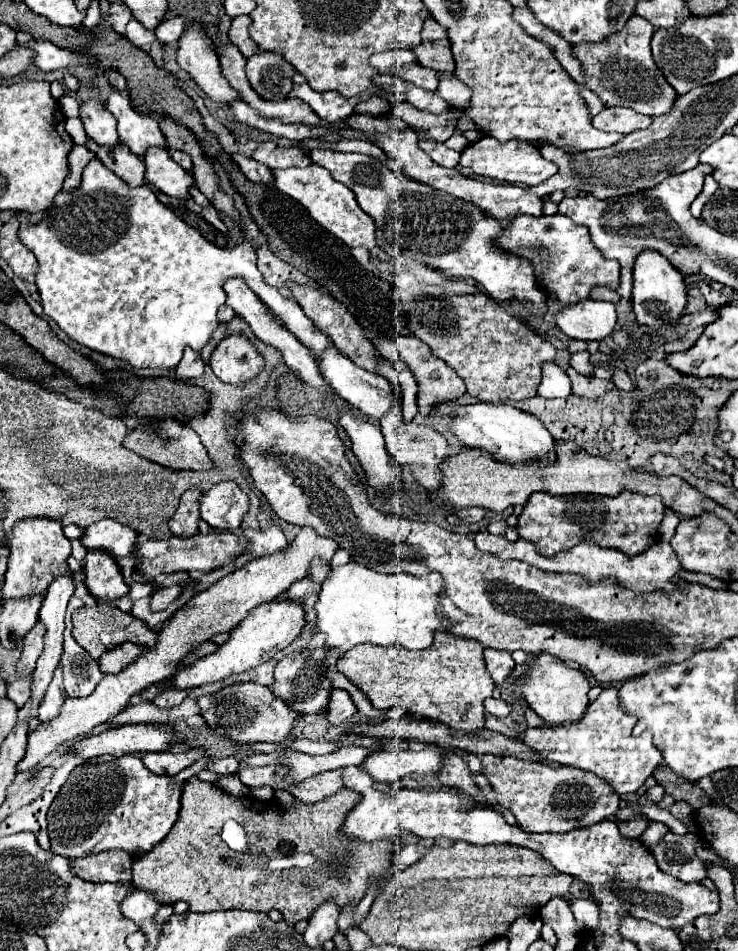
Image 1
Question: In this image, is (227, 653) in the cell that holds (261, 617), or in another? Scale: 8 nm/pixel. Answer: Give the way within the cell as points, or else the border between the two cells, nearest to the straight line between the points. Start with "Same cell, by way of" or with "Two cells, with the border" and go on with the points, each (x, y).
Same cell, by way of (249, 640)

